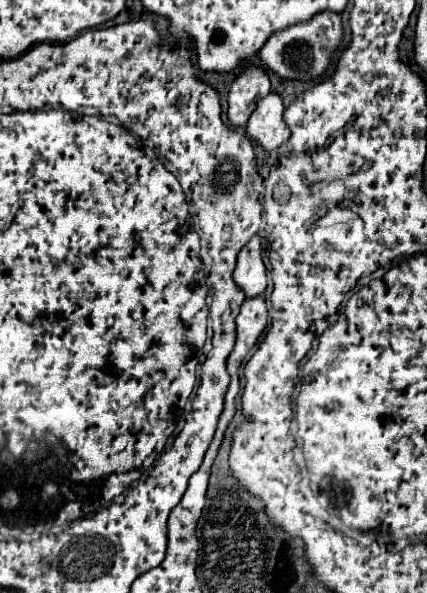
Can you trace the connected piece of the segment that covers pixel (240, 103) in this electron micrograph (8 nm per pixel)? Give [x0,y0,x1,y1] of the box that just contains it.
[228,66,270,128]

